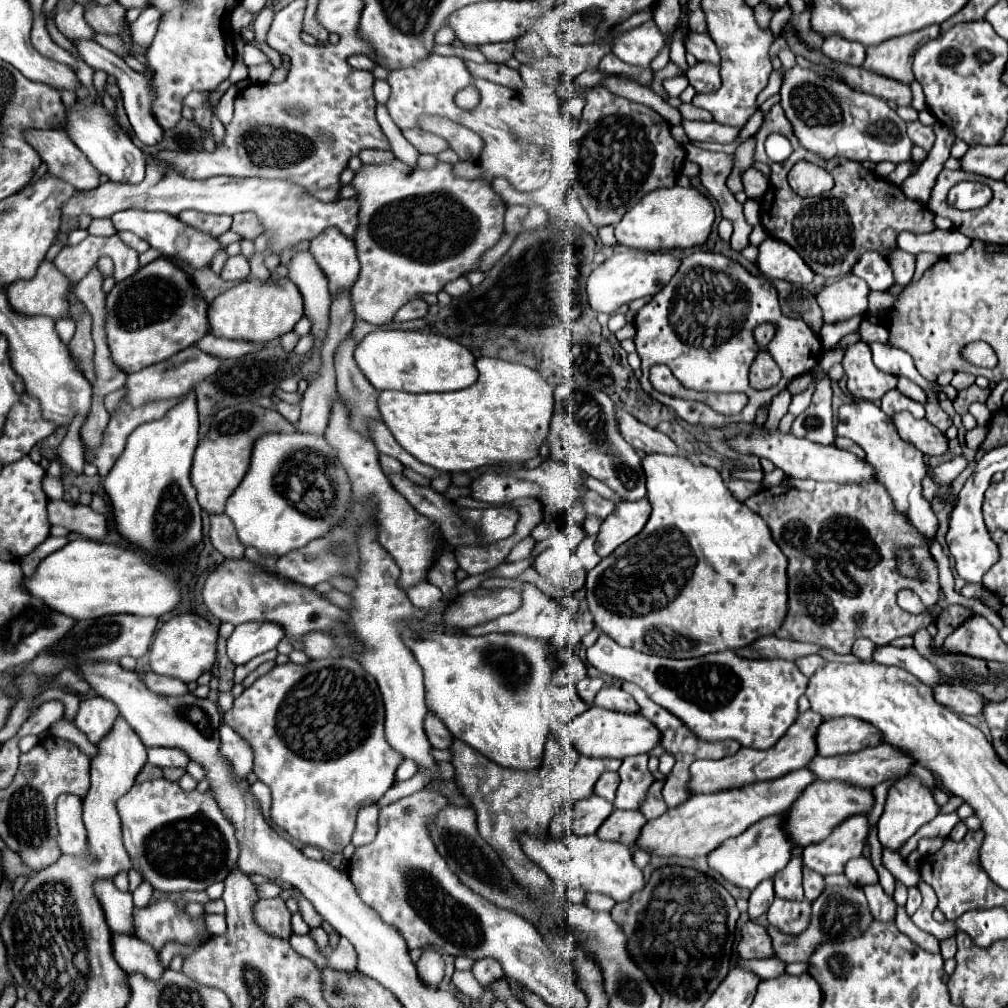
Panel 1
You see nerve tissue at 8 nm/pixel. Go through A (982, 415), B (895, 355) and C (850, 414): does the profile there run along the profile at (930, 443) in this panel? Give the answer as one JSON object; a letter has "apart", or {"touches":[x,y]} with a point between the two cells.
{"A":"apart","B":"apart","C":{"touches":[905,438]}}

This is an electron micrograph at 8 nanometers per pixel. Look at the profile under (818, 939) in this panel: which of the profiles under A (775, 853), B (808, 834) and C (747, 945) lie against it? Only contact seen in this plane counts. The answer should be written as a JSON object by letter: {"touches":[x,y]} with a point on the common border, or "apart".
{"A":"apart","B":"apart","C":{"touches":[771,940]}}

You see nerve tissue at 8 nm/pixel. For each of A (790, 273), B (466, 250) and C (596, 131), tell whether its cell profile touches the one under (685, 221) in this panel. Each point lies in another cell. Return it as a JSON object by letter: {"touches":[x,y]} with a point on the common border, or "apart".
{"A":"apart","B":"apart","C":{"touches":[641,198]}}

